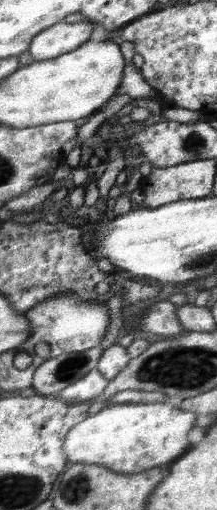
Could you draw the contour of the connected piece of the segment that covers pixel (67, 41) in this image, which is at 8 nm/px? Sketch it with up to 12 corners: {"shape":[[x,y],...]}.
{"shape":[[61,21],[41,31],[29,52],[59,58],[87,43],[93,23]]}

